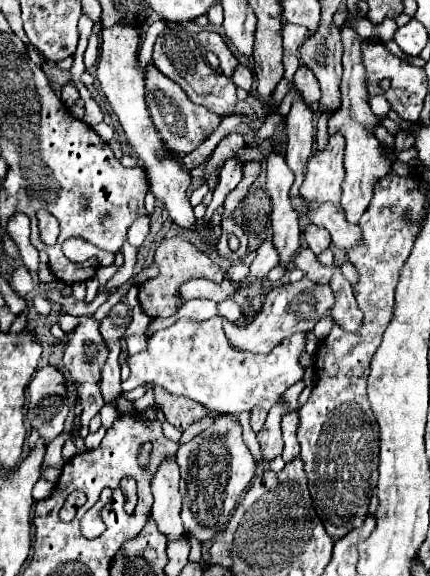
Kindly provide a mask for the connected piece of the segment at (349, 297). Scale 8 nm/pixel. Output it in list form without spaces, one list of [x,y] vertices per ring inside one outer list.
[[[333,267],[333,277],[329,281],[333,293],[335,293],[335,307],[331,311],[331,317],[335,323],[345,327],[345,331],[357,331],[359,323],[363,319],[363,313],[357,307],[357,301],[353,297],[351,283],[343,277],[341,267]]]

